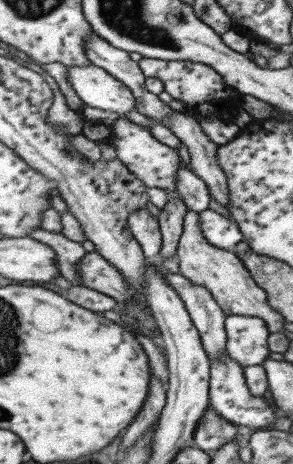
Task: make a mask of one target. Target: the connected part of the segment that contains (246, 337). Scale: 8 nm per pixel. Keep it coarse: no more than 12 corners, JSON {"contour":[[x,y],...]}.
{"contour":[[225,315],[225,352],[242,368],[268,356],[266,323]]}

